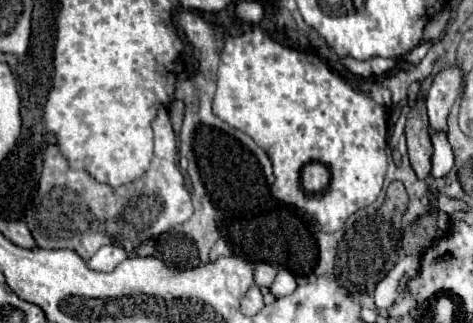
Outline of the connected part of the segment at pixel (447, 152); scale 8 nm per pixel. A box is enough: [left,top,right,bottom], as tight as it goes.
[430,130,454,176]

